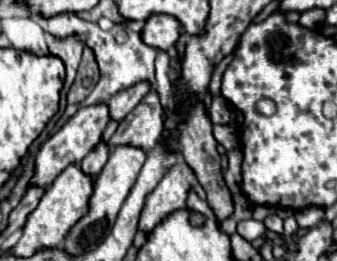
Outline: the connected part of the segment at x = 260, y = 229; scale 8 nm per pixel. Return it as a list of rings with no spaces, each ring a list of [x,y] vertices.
[[[248,218],[248,220],[240,220],[238,222],[238,228],[236,228],[236,232],[242,236],[242,238],[246,238],[246,240],[256,240],[256,238],[260,238],[262,234],[264,234],[264,224],[262,222],[258,222],[258,220],[252,220],[252,218]]]

